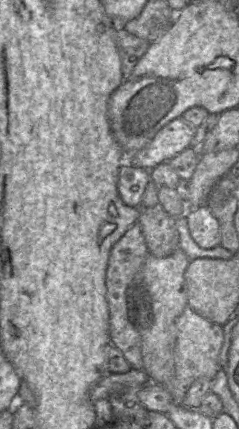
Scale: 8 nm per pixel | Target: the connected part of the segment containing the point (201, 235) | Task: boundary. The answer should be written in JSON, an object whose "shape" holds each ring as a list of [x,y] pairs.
{"shape":[[[207,205],[186,212],[188,228],[196,244],[203,249],[212,249],[221,245],[219,221]]]}

